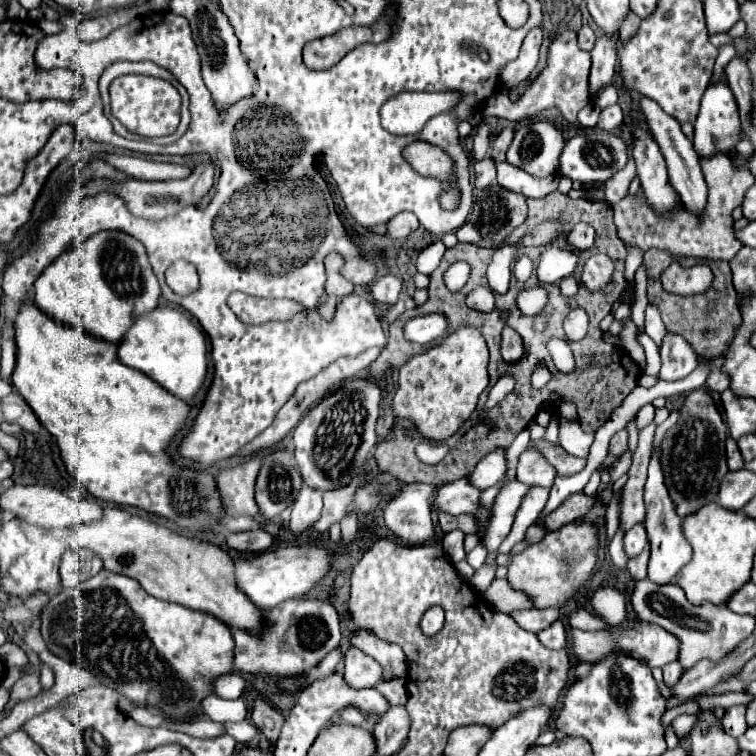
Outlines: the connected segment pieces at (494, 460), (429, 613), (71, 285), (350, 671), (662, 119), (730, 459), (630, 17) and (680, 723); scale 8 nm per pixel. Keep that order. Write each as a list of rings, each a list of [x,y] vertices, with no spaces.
[[[495,449],[493,453],[489,453],[487,457],[483,457],[479,461],[479,465],[475,467],[471,481],[481,489],[481,491],[496,485],[505,477],[507,473],[507,463],[505,463],[505,449]]]
[[[441,606],[429,608],[423,615],[420,627],[423,632],[429,632],[429,636],[437,634],[444,625],[445,612]]]
[[[101,231],[83,245],[59,255],[35,281],[33,303],[53,321],[69,327],[81,327],[85,333],[119,345],[133,315],[157,309],[159,283],[147,261],[145,247],[121,233]]]
[[[349,647],[345,653],[345,681],[353,689],[361,687],[375,687],[381,681],[381,665],[373,661],[367,653],[363,653],[357,647]]]
[[[643,97],[641,103],[639,103],[639,109],[641,109],[641,113],[645,117],[645,123],[649,125],[655,141],[661,147],[661,153],[663,153],[663,157],[667,161],[671,185],[677,189],[683,205],[689,207],[691,213],[703,215],[705,205],[707,205],[707,183],[705,183],[705,177],[703,177],[703,171],[701,171],[701,165],[699,165],[699,157],[697,157],[697,153],[693,149],[693,143],[683,135],[681,125],[677,123],[677,119],[669,117],[667,113],[663,113],[663,109],[657,103],[653,103],[653,101]]]
[[[731,437],[727,439],[727,463],[729,463],[729,469],[731,471],[733,469],[743,469],[743,465],[745,465],[745,461],[743,461],[739,449],[737,449],[737,443]]]
[[[627,13],[625,21],[623,21],[623,25],[621,25],[621,41],[629,39],[629,37],[637,31],[639,23],[641,23],[641,19],[639,19],[635,13]]]
[[[679,715],[679,717],[675,717],[673,721],[671,721],[671,727],[673,727],[673,731],[675,731],[675,735],[677,737],[685,737],[685,735],[689,735],[689,731],[691,731],[691,727],[695,725],[695,715]]]

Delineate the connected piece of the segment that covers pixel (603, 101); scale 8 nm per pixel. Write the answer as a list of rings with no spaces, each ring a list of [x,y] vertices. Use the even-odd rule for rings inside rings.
[[[613,85],[603,87],[603,89],[595,95],[595,103],[597,103],[601,109],[603,109],[603,107],[607,107],[607,105],[617,103],[617,89],[615,89]]]

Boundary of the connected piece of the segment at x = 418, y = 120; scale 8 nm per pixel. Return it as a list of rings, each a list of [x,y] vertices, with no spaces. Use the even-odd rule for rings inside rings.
[[[399,93],[381,107],[381,125],[393,135],[417,135],[421,127],[443,111],[453,111],[459,95],[447,93]]]

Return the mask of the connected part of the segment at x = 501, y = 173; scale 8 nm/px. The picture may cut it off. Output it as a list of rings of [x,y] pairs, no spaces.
[[[509,163],[497,165],[497,183],[509,191],[517,191],[531,199],[543,199],[549,193],[553,193],[559,185],[559,177],[533,177]]]

